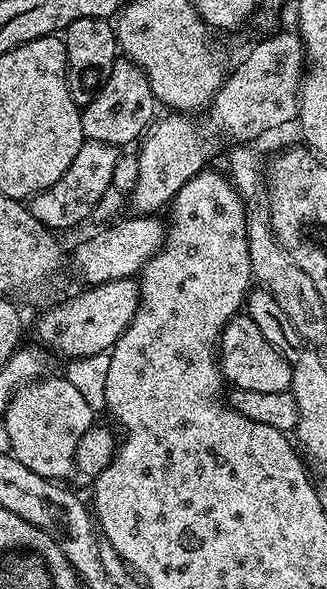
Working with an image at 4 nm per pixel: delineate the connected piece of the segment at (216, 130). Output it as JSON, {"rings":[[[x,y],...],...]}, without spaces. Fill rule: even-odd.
{"rings":[[[292,30],[281,31],[278,35],[269,35],[266,39],[261,39],[245,56],[241,59],[241,64],[237,68],[230,70],[225,76],[225,81],[222,83],[221,87],[215,93],[213,102],[209,104],[207,110],[204,112],[205,119],[197,119],[201,117],[194,117],[189,113],[169,113],[166,119],[158,118],[156,122],[150,126],[149,130],[145,132],[143,138],[140,140],[139,148],[136,152],[137,160],[139,161],[139,181],[135,181],[135,189],[129,196],[129,205],[135,209],[134,212],[137,215],[152,215],[158,214],[159,209],[164,210],[169,203],[172,202],[173,198],[179,193],[179,189],[183,189],[183,185],[187,185],[187,181],[191,181],[191,177],[195,177],[198,173],[206,170],[207,163],[205,163],[205,158],[208,155],[213,155],[217,151],[217,147],[221,147],[224,143],[229,143],[228,145],[245,145],[250,141],[249,139],[257,139],[260,135],[265,135],[268,131],[273,131],[276,127],[281,127],[284,123],[292,124],[297,117],[297,95],[301,92],[301,77],[305,73],[305,46],[301,43],[301,36],[294,33]]]}

